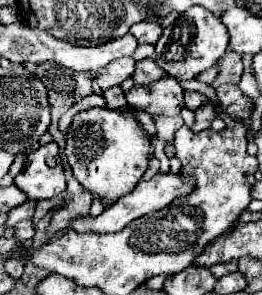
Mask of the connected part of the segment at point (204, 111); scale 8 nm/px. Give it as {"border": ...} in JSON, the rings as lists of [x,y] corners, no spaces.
{"border":[[[207,102],[199,110],[195,110],[195,126],[193,126],[193,130],[195,132],[201,132],[201,130],[211,128],[211,122],[215,118],[217,118],[217,110],[215,110],[215,106],[211,102]]]}

